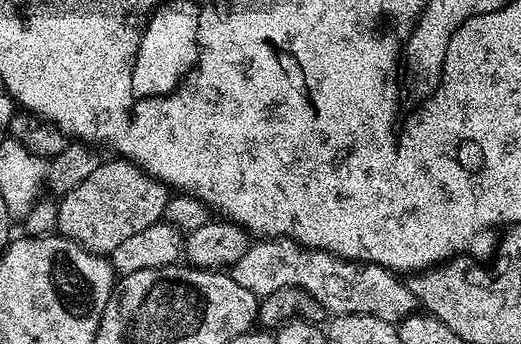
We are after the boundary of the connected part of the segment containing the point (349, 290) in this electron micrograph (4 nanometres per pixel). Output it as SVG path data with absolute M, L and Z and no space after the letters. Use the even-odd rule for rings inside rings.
M261 238L250 243L243 258L233 263L231 275L239 286L251 290L259 298L284 287L297 287L333 316L371 314L371 318L383 318L383 322L399 325L419 308L415 294L411 294L408 283L403 282L398 273L378 264L344 260L284 238Z

